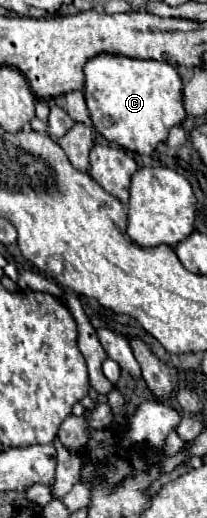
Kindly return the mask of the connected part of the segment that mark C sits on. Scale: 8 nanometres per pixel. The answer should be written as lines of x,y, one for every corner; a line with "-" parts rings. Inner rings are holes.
100,53
88,59
88,63
84,65
84,77
86,77
84,97
96,131
110,143
116,143
128,151
150,155
158,143
166,141
168,129
180,125
186,117
186,111
182,107
182,81
176,69
166,61
150,61
150,59
136,59
136,57
114,55
114,53

